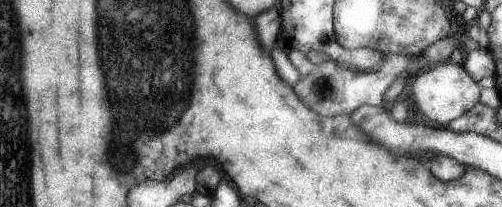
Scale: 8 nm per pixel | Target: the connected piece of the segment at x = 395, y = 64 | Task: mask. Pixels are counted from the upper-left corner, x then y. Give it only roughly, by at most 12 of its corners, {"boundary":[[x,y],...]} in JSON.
{"boundary":[[288,49],[297,94],[327,117],[381,105],[422,55],[384,54],[381,70]]}

